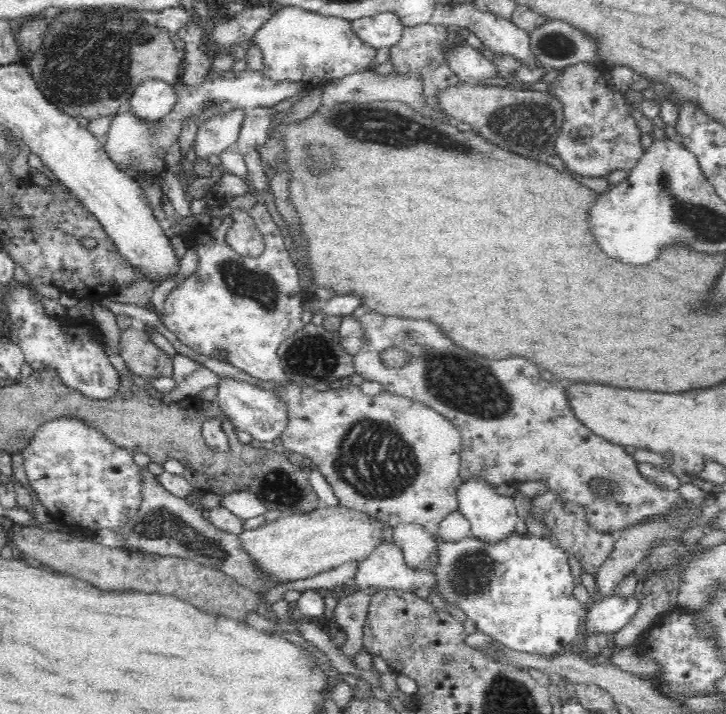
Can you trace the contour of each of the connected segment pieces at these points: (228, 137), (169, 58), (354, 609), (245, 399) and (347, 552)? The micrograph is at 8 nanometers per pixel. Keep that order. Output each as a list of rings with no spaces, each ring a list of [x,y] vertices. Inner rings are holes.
[[[234,110],[218,114],[197,128],[194,151],[196,161],[208,161],[211,156],[220,156],[235,148],[242,128],[246,110]]]
[[[100,7],[92,14],[86,9],[59,10],[60,14],[50,21],[48,32],[42,36],[40,52],[30,52],[21,59],[30,68],[29,73],[42,95],[60,112],[89,120],[114,116],[119,111],[129,109],[129,101],[134,90],[148,79],[160,79],[176,85],[182,58],[172,43],[166,28],[149,24],[146,19],[123,18],[114,7]]]
[[[360,590],[348,596],[340,596],[335,606],[335,621],[347,635],[342,651],[352,658],[363,646],[363,624],[367,615],[370,597],[378,590]]]
[[[222,377],[216,400],[222,410],[222,416],[236,429],[248,432],[254,440],[260,442],[278,442],[287,423],[285,406],[269,390],[262,389],[246,381],[236,381]]]
[[[338,505],[320,506],[300,515],[282,515],[270,524],[242,532],[239,540],[265,574],[289,582],[328,573],[346,564],[365,562],[391,533],[392,529],[378,517]]]

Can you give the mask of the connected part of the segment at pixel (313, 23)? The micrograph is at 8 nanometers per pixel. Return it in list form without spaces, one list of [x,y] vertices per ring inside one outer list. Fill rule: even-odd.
[[[278,6],[278,10],[267,20],[267,23],[262,26],[262,29],[252,40],[258,43],[262,55],[264,55],[263,74],[278,82],[293,81],[298,83],[312,80],[316,81],[314,86],[318,86],[318,84],[324,85],[329,81],[369,70],[374,58],[377,56],[377,49],[364,42],[363,38],[356,34],[351,20],[323,16],[296,7]]]

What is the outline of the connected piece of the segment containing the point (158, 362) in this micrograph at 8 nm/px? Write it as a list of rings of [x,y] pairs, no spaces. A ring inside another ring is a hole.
[[[130,327],[121,331],[119,355],[134,376],[172,377],[172,353],[158,348],[142,329]]]

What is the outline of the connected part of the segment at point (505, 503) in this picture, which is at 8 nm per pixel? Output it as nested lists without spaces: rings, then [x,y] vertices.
[[[472,475],[463,480],[458,490],[458,510],[471,523],[471,534],[485,542],[500,542],[514,532],[518,521],[513,496],[502,496],[486,477]]]

